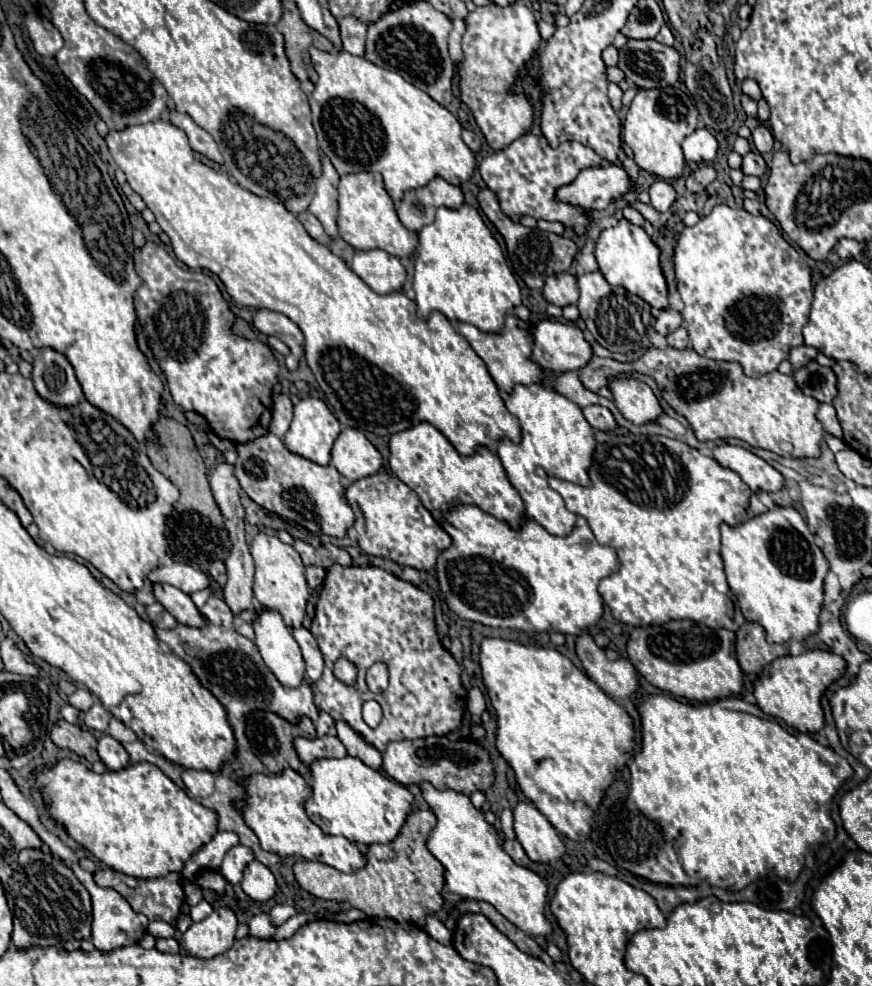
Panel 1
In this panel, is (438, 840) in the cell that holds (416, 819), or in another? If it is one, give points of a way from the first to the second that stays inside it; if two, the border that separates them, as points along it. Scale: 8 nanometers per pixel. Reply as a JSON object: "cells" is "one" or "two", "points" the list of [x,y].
{"cells":"two","points":[[430,809],[437,817],[437,823],[431,830],[426,845],[429,852],[443,864],[443,896]]}

